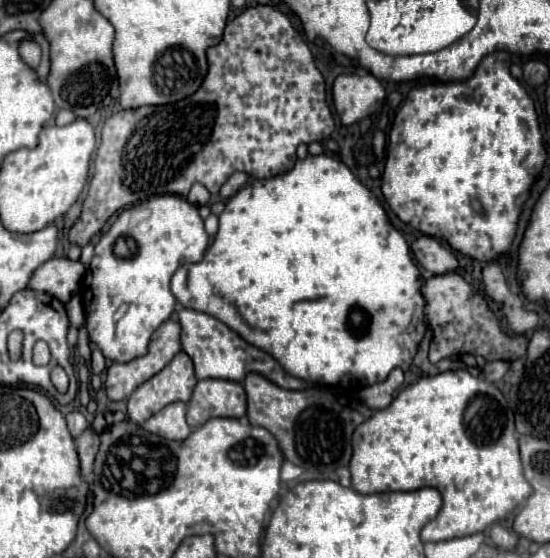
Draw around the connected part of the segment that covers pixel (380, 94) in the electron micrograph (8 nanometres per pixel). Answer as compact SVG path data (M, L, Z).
M338 75L332 87L334 105L344 125L370 115L386 101L386 91L374 75Z

